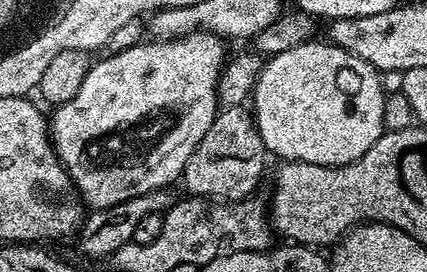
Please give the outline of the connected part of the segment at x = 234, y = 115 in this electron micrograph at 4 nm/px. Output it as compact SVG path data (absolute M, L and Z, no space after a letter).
M247 107L225 108L217 111L214 122L202 142L194 146L190 162L186 162L182 184L189 188L196 198L207 198L212 202L235 202L249 199L264 172L266 149Z

